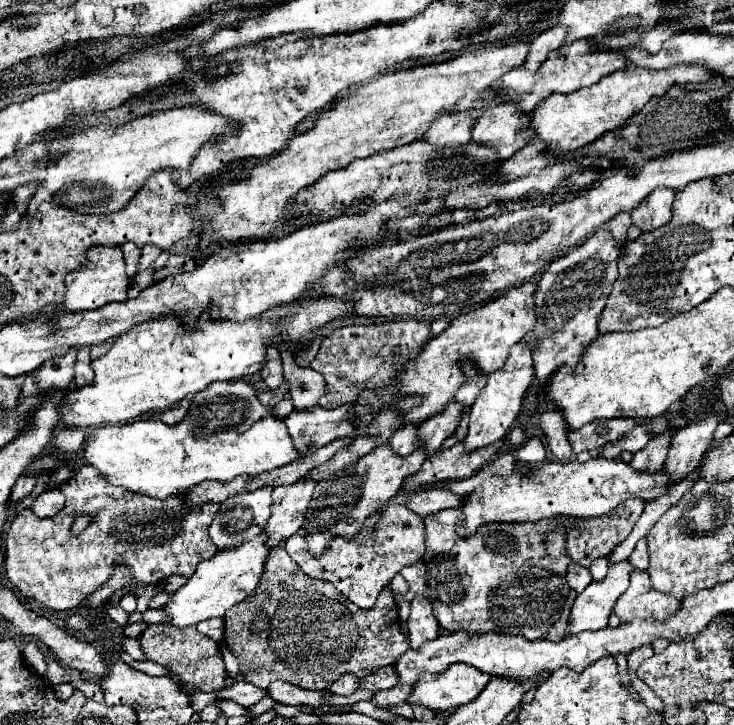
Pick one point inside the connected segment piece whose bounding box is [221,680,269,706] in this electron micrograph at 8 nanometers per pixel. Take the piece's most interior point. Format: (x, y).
(245, 694)

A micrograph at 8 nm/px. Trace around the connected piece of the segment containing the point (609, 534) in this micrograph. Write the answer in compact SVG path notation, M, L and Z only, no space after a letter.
M637 496L629 498L627 502L621 502L615 510L611 510L605 516L597 516L597 518L577 518L577 522L573 522L573 526L565 528L565 540L567 540L567 554L569 558L579 564L589 568L597 558L605 558L611 554L611 550L621 544L629 532L633 530L635 522L639 520L641 512L643 512L645 502L641 502Z

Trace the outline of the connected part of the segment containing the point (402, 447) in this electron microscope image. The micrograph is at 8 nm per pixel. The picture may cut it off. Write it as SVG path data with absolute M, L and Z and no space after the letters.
M403 426L403 430L399 430L399 434L395 434L395 438L389 442L389 446L395 454L407 456L415 450L415 442L417 442L417 426Z

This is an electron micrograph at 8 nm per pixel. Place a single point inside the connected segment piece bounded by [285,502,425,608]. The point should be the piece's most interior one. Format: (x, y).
(394, 536)

